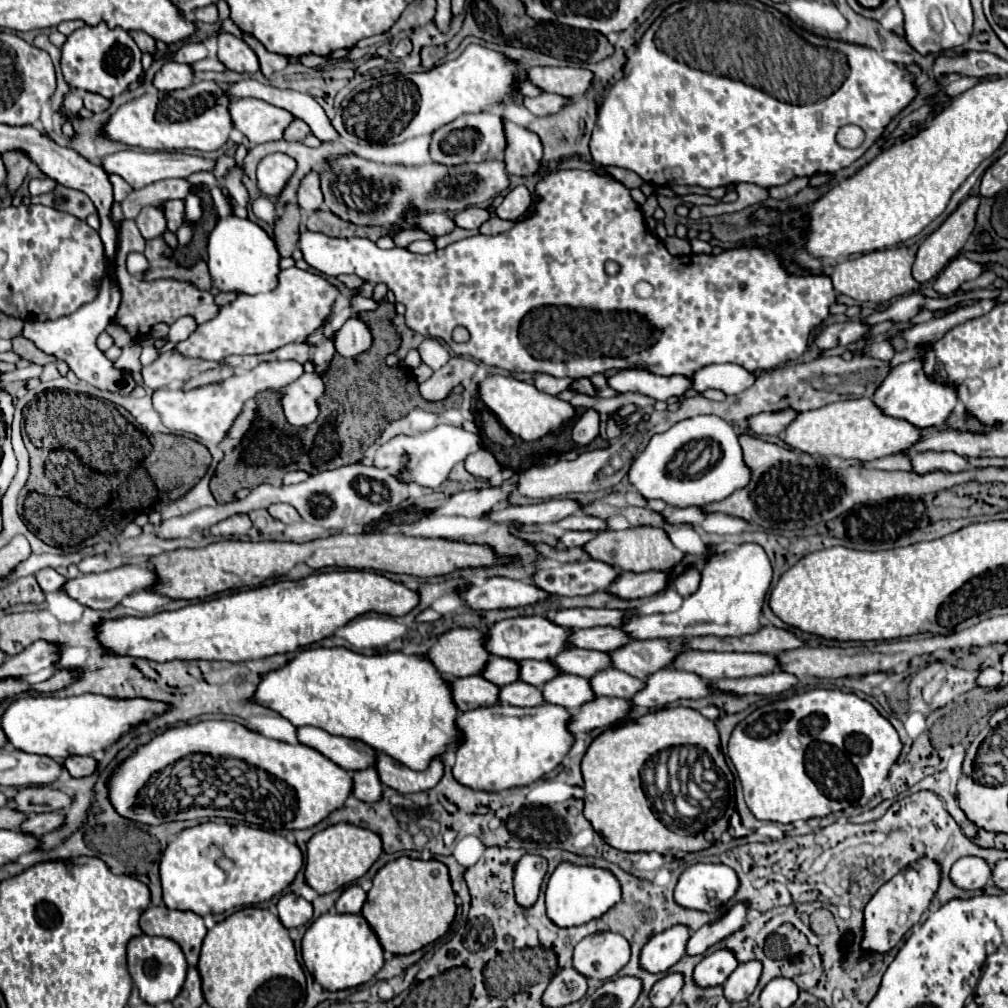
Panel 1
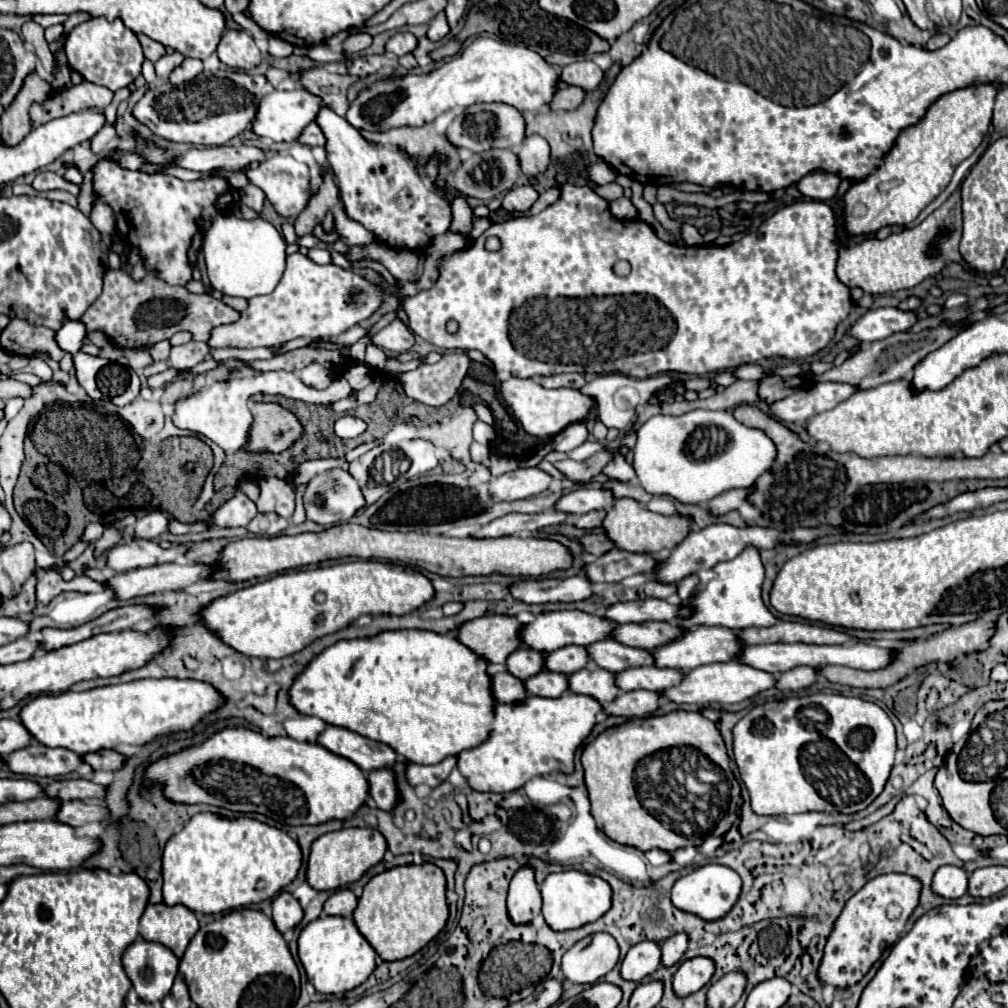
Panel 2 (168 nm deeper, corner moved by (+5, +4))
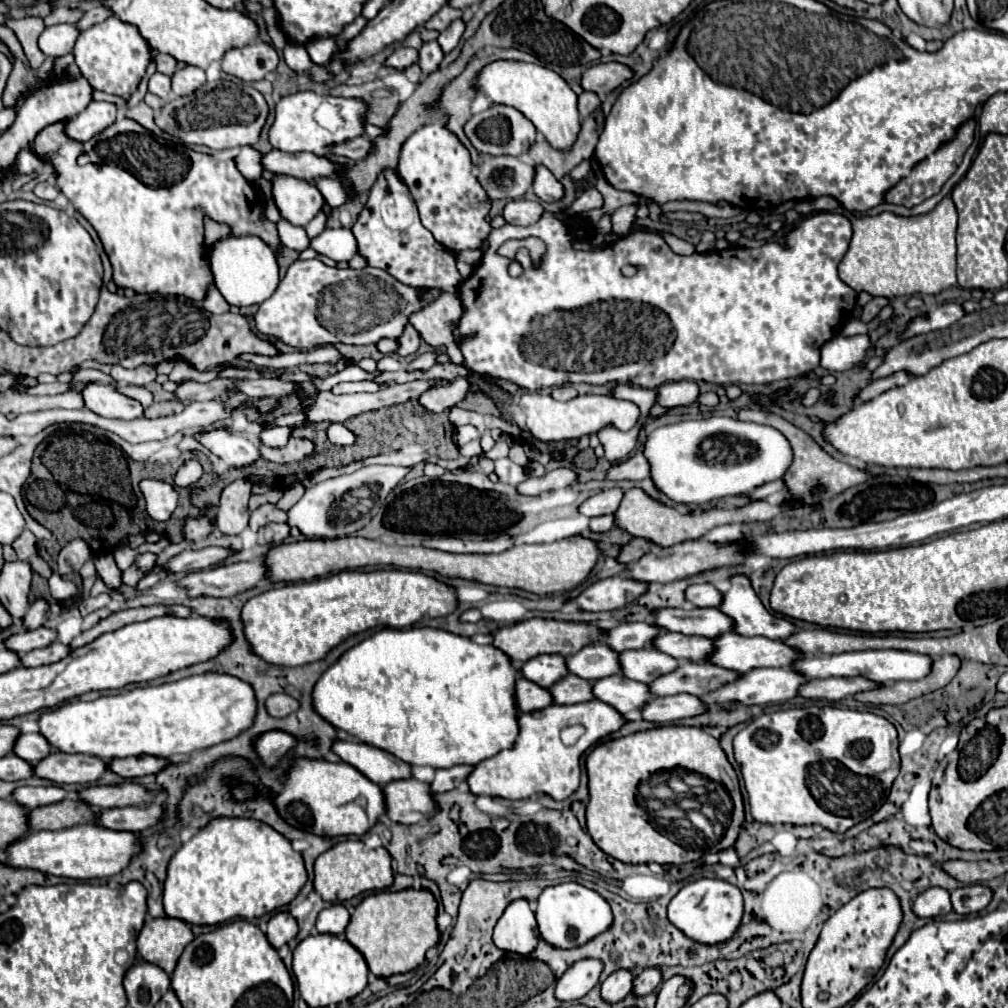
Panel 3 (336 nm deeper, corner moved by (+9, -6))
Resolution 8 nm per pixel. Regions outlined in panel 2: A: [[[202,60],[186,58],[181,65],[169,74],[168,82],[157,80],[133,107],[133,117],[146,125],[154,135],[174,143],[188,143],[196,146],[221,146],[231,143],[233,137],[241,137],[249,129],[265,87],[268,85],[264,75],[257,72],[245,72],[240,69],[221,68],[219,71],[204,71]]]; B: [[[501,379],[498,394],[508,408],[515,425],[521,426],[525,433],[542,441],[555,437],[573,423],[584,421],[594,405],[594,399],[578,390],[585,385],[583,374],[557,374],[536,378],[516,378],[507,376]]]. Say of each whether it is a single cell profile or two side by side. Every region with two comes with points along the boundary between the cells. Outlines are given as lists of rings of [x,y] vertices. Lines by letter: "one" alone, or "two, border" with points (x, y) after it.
A: two, border (203, 71), (199, 72), (189, 81), (175, 85), (168, 82)
B: two, border (538, 377), (537, 381), (542, 386), (548, 388), (570, 387), (577, 390)

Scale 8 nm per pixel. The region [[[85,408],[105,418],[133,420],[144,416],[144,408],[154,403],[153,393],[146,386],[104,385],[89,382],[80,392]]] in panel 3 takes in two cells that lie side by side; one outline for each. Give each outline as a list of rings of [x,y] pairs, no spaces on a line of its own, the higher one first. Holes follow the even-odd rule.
[[[89,382],[80,395],[85,400],[85,408],[101,417],[133,420],[144,416],[143,405],[117,392],[113,384]]]
[[[116,384],[117,392],[120,392],[122,395],[130,397],[130,399],[135,399],[139,401],[143,408],[149,407],[154,403],[155,399],[153,393],[146,388],[146,386],[135,386],[135,385],[123,385]]]

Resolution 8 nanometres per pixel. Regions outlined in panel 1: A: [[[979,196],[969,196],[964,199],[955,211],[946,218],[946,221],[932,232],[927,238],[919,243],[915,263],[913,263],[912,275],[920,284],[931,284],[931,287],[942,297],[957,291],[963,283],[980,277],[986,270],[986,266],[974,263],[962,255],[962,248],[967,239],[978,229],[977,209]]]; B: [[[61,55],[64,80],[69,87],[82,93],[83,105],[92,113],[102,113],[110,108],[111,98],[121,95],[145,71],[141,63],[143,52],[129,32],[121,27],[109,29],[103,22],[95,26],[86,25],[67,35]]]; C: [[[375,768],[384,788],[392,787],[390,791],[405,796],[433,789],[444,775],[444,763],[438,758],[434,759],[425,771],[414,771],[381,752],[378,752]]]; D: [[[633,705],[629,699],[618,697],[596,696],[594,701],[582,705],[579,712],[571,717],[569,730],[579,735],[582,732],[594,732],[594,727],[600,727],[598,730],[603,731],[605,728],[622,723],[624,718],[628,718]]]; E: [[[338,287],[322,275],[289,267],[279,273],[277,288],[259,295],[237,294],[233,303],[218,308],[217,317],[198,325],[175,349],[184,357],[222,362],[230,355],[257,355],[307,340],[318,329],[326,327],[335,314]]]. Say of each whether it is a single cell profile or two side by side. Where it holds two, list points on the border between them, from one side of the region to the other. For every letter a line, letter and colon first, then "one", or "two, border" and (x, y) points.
A: two, border (961, 255), (957, 255), (930, 283)
B: two, border (82, 93), (84, 91), (95, 92), (110, 98)
C: one
D: one
E: one

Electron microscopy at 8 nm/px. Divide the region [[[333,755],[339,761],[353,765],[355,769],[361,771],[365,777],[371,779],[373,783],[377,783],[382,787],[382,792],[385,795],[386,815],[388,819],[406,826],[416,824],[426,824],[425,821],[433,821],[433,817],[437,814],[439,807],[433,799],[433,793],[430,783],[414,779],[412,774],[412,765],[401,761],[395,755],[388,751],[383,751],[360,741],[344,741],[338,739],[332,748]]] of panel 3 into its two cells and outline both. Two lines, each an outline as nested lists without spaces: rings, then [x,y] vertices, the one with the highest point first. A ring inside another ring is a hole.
[[[338,739],[333,745],[332,752],[335,756],[336,753],[339,755],[337,757],[339,761],[353,765],[365,777],[382,788],[392,781],[412,777],[412,765],[401,761],[388,751],[383,751],[367,743]]]
[[[410,779],[392,781],[382,788],[388,819],[406,826],[433,821],[439,807],[433,799],[430,783]]]

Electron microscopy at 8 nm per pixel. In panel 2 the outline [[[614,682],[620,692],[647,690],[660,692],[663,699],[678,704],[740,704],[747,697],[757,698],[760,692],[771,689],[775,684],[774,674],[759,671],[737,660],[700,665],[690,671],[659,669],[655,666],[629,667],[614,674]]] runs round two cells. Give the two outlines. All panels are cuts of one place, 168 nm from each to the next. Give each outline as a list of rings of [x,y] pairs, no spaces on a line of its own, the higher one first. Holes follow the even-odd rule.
[[[737,660],[700,665],[690,671],[682,672],[680,683],[660,691],[663,699],[678,704],[740,704],[745,703],[747,697],[757,698],[760,692],[774,687],[774,674],[759,671],[749,665],[743,665]]]
[[[655,666],[629,667],[614,674],[620,692],[647,690],[660,692],[680,683],[682,672],[677,669],[659,669]]]

